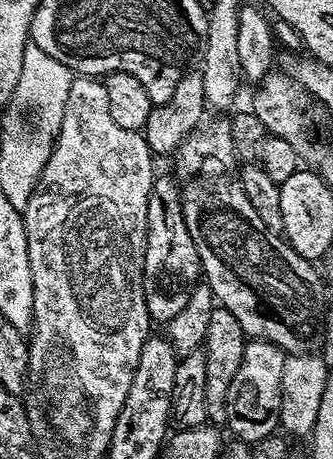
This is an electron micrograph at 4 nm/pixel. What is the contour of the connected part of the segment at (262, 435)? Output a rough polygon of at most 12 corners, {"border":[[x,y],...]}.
{"border":[[248,340],[227,396],[232,438],[279,429],[282,349]]}

